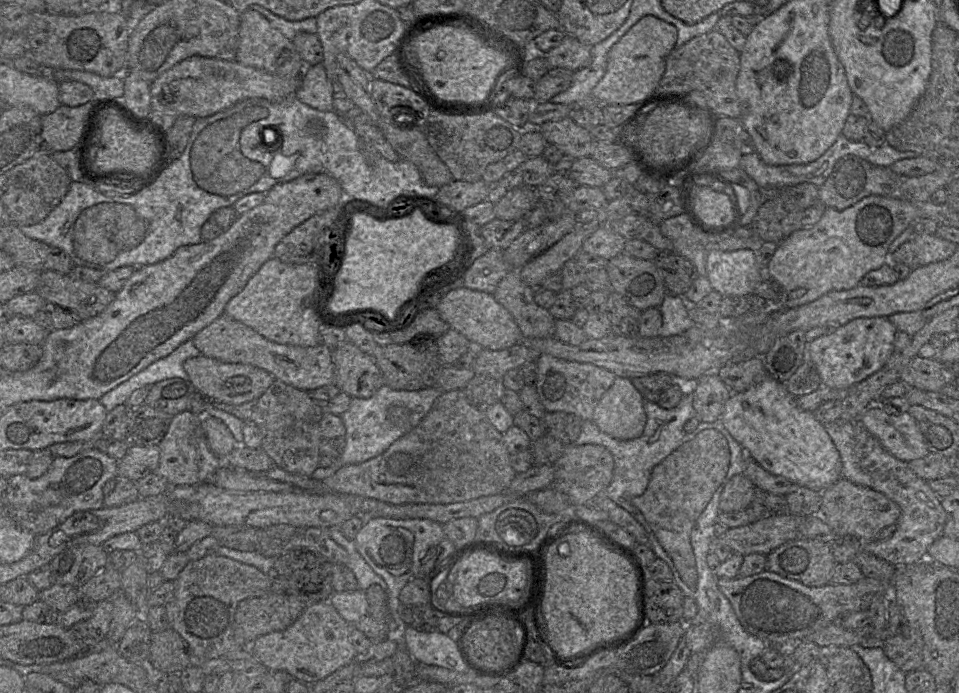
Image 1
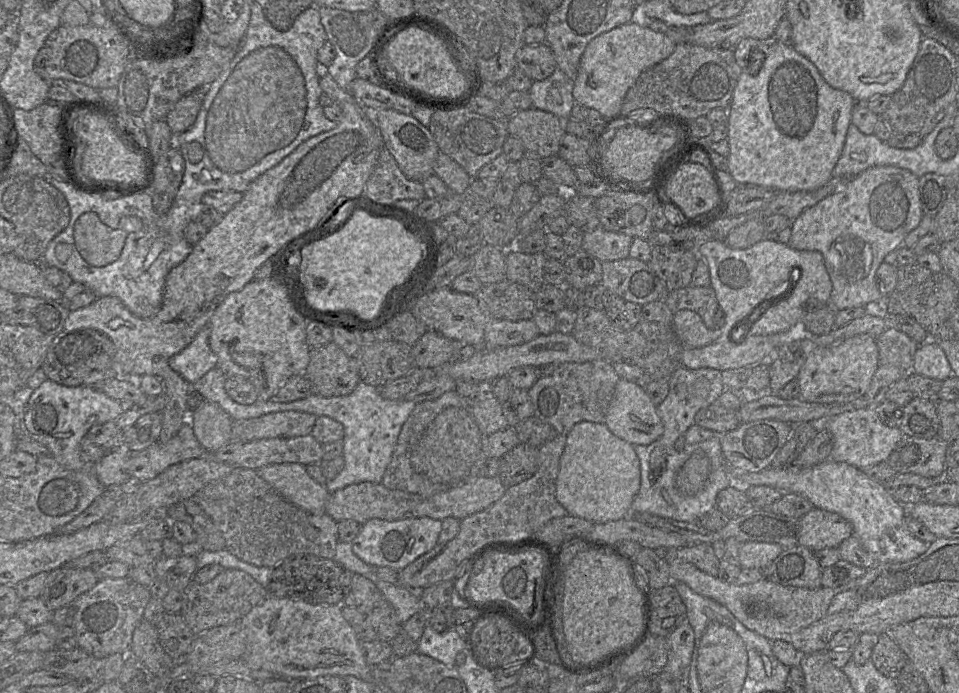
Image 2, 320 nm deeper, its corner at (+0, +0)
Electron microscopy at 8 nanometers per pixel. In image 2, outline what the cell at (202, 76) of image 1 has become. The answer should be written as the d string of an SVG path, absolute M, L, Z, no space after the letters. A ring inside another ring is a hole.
M203 90L183 96L167 114L165 120L173 134L185 132L194 124L203 103Z

